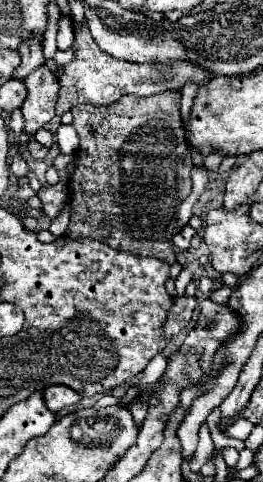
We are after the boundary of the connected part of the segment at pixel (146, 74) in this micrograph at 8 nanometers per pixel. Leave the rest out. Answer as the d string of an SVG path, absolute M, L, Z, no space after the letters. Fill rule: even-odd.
M86 20L74 22L74 34L76 34L74 46L78 48L76 60L64 66L64 76L60 78L60 98L56 102L56 114L64 114L72 106L78 106L78 104L108 106L126 94L146 98L146 96L162 94L168 90L180 92L186 82L202 84L210 76L210 72L206 68L202 68L198 64L190 64L188 60L176 60L176 62L168 62L168 64L152 64L150 66L148 62L134 64L134 62L112 58L96 46L96 42L90 36Z

